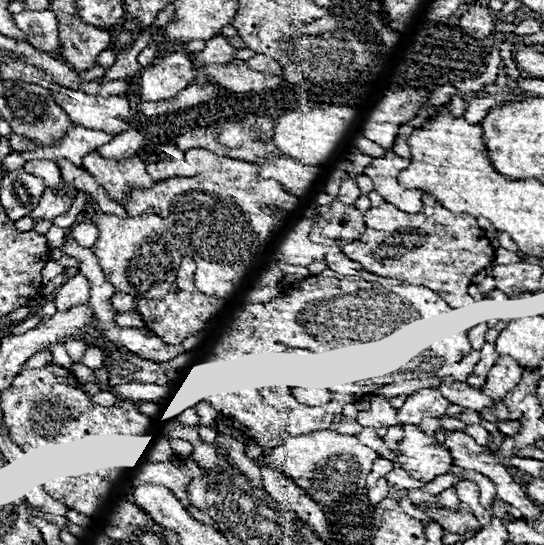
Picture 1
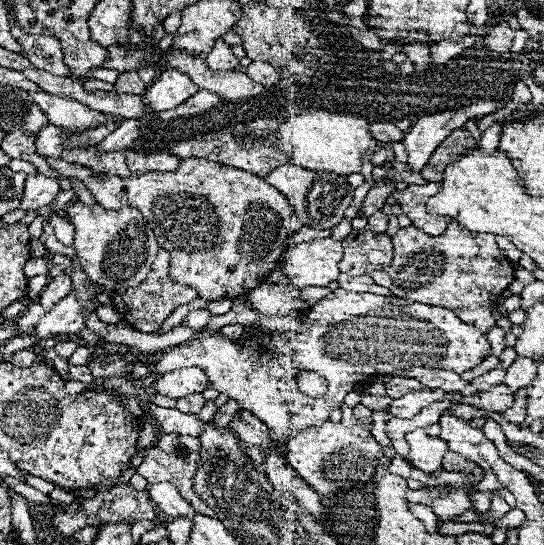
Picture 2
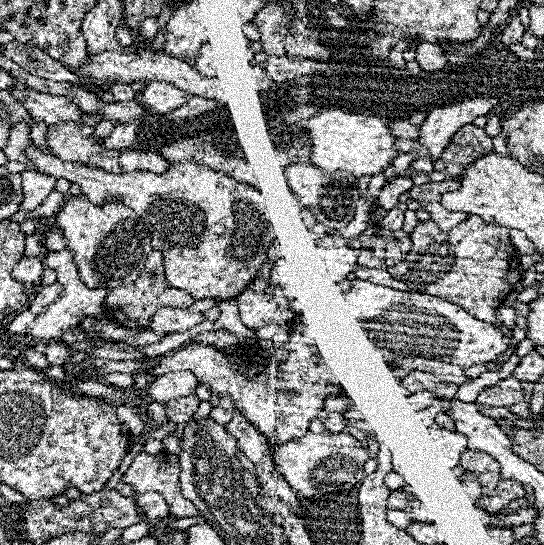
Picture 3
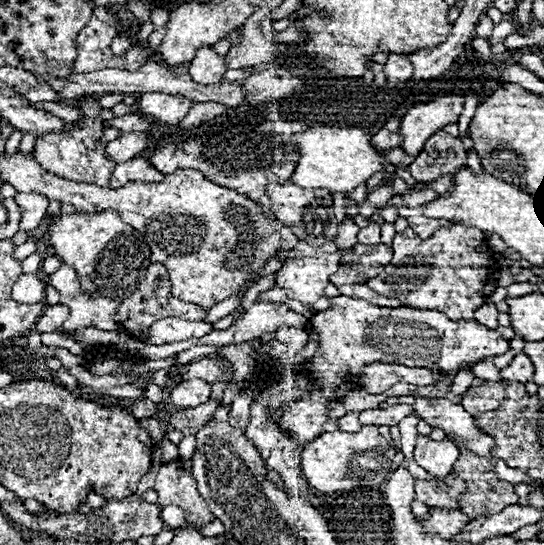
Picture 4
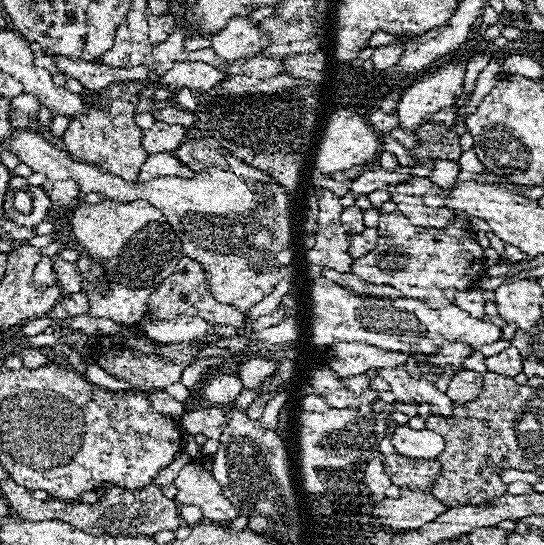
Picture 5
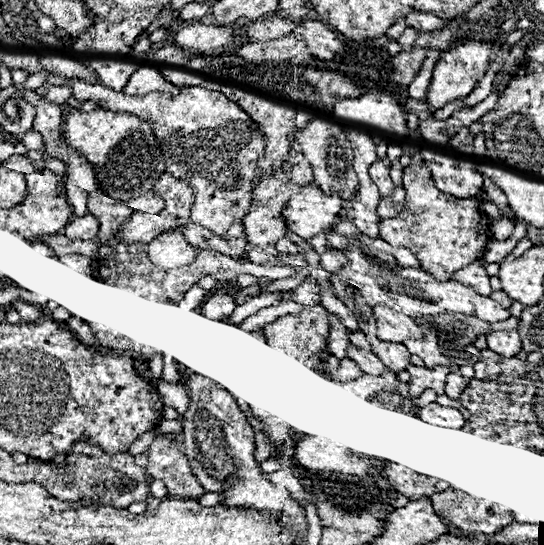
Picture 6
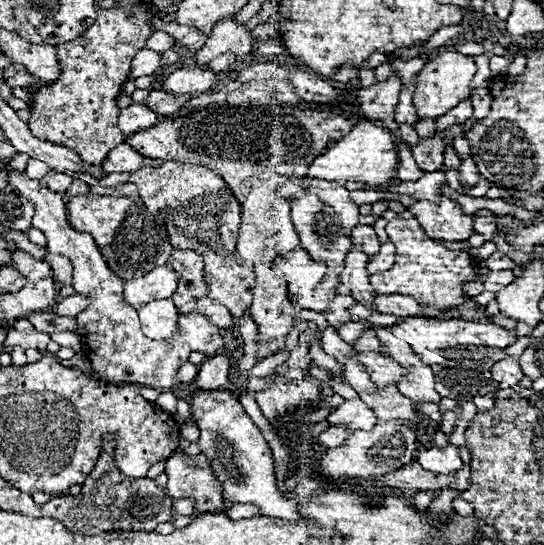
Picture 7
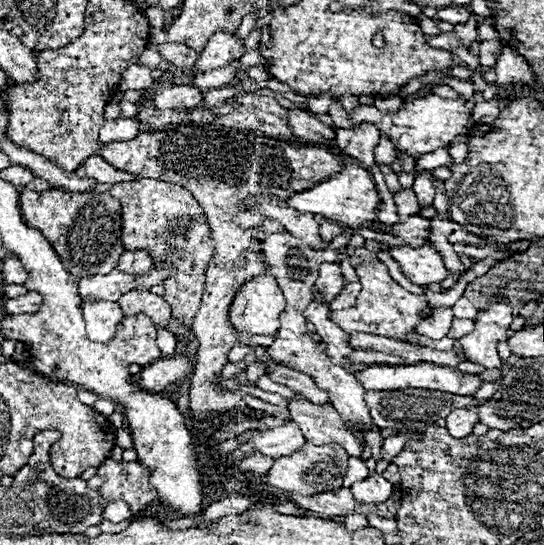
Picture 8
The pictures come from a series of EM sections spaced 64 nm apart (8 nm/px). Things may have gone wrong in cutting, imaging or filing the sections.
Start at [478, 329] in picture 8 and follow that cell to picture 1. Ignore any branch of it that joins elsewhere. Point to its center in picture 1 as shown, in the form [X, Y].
[527, 337]

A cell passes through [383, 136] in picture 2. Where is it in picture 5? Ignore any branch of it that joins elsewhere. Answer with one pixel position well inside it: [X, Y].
[384, 122]

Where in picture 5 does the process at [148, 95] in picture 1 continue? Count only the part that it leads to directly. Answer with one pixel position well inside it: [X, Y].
[196, 76]

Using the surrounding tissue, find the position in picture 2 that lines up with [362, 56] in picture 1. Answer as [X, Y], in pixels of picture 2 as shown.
[349, 58]

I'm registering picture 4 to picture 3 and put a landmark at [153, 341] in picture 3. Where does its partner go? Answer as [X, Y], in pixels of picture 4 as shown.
[162, 353]

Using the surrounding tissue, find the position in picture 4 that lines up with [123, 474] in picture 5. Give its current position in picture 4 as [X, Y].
[108, 480]

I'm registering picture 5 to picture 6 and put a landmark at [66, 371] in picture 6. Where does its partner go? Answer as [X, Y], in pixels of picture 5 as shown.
[78, 408]

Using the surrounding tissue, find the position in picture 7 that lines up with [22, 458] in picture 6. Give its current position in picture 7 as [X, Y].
[40, 497]

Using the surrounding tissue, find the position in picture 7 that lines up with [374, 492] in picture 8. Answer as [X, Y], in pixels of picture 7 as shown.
[444, 461]

